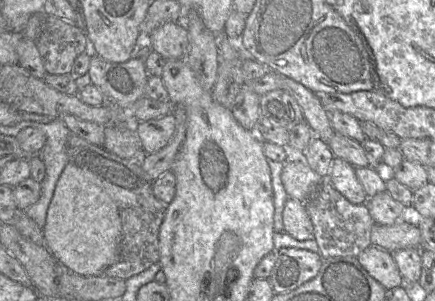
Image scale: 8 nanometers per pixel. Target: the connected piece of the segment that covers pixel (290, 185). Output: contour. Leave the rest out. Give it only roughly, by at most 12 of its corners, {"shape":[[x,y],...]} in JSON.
{"shape":[[303,159],[284,163],[289,198],[305,203],[323,178]]}

